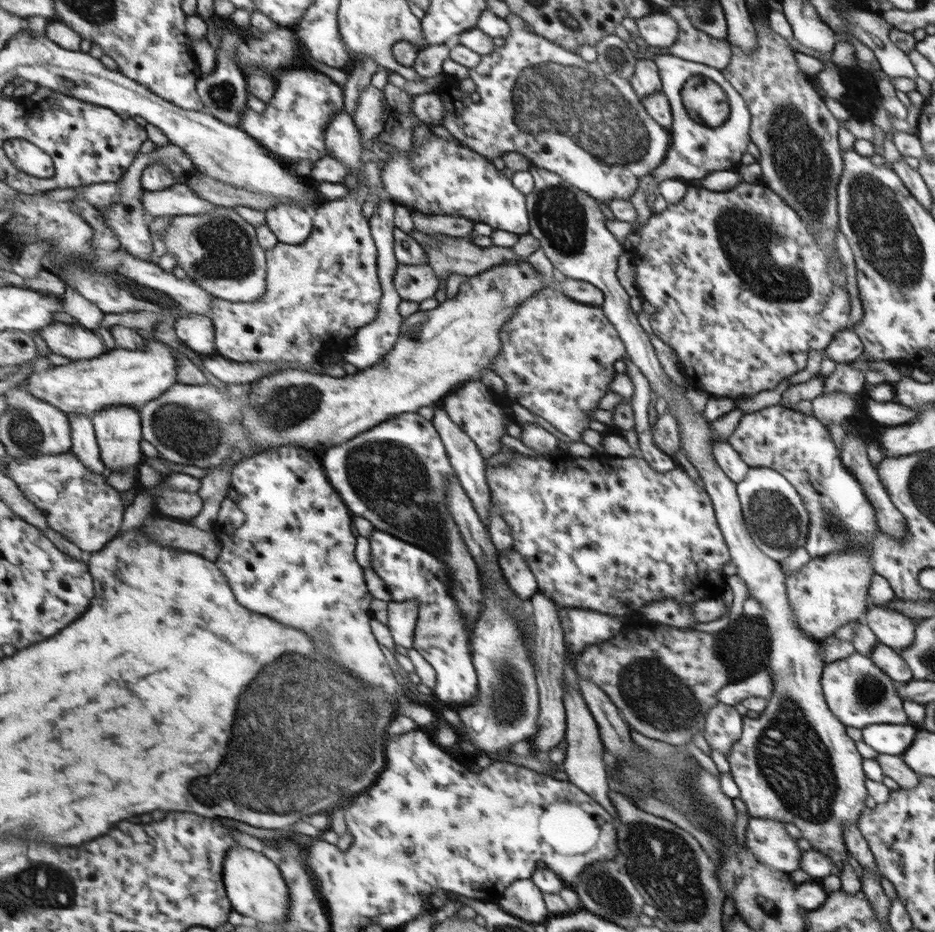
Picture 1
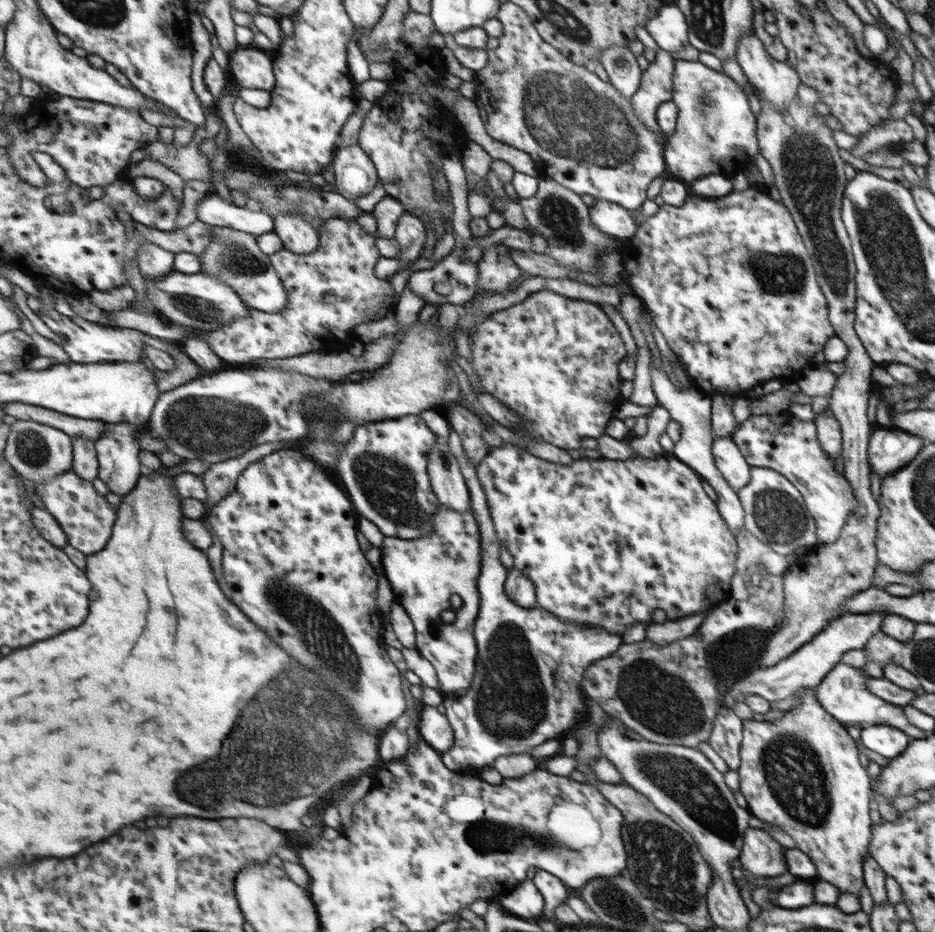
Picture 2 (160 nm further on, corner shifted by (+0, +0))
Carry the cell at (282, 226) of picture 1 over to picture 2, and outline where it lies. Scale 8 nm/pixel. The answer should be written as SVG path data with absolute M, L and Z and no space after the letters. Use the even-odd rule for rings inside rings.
M299 214L275 216L274 232L282 239L284 248L296 254L311 254L317 251L321 240L319 231Z

